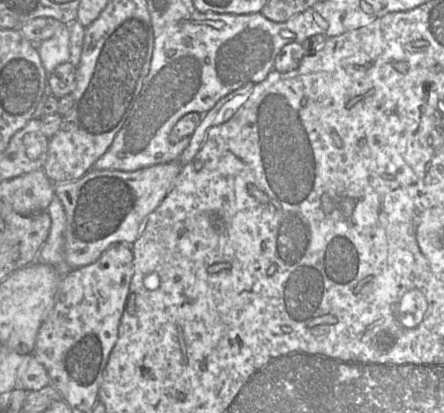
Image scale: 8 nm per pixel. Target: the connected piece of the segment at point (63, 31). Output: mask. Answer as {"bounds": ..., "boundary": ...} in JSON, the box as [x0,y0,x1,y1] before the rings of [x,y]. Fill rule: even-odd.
{"bounds":[33,25,70,74],"boundary":[[[61,25],[61,28],[49,39],[33,43],[47,74],[51,73],[58,65],[69,62],[70,33],[68,25]]]}

